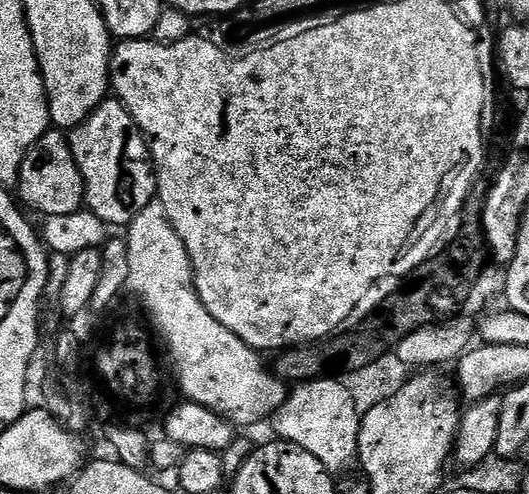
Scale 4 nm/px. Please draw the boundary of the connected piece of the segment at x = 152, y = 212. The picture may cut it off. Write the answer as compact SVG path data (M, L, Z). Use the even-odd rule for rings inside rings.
M159 200L152 201L145 207L145 211L131 220L125 238L129 251L129 279L126 288L135 292L140 303L152 313L151 321L167 344L167 353L179 376L179 389L187 396L184 398L192 405L200 405L221 415L236 427L255 425L258 421L271 419L288 397L288 382L281 380L259 358L262 357L260 350L246 345L240 337L233 335L233 331L229 331L229 327L217 323L217 319L209 315L205 303L201 303L199 292L195 290L195 272L191 269L189 251L185 251L181 235L173 231L165 215L165 207Z

